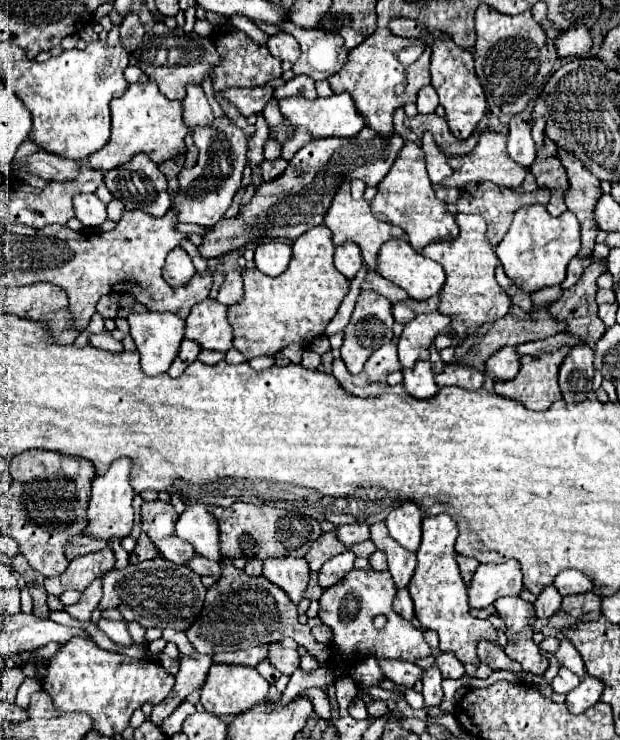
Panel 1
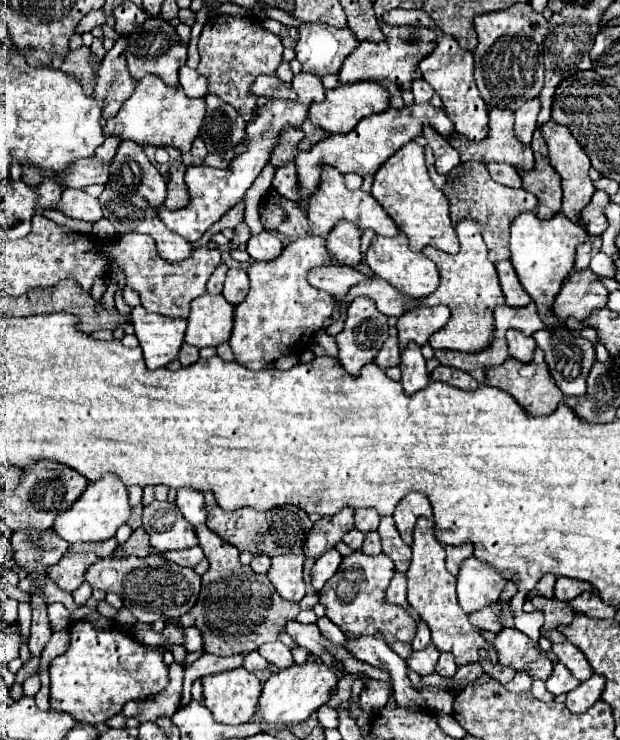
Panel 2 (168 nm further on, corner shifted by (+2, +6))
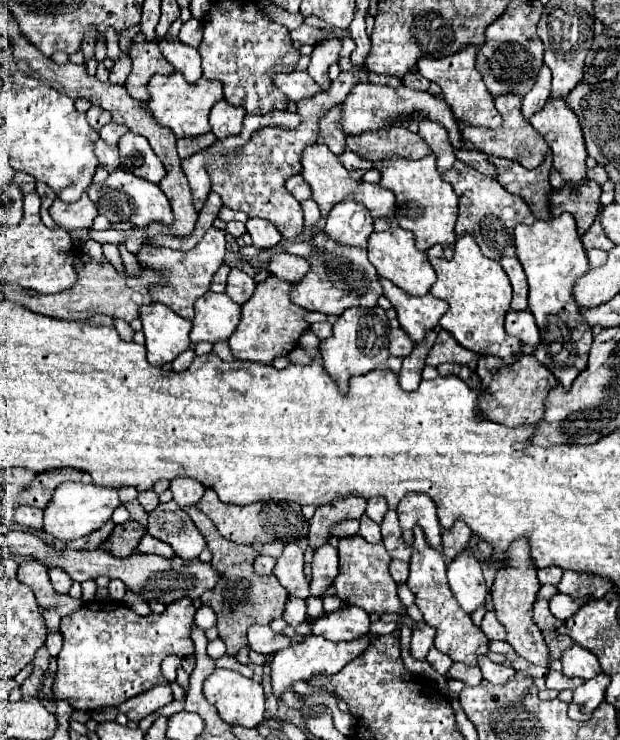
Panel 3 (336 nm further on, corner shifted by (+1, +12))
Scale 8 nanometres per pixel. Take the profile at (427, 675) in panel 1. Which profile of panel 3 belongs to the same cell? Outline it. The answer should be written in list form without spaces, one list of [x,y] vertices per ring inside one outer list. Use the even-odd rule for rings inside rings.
[[[426,622],[414,624],[412,628],[412,644],[410,644],[410,654],[418,660],[424,660],[428,650],[434,646],[434,636],[436,630],[432,626],[428,626]]]

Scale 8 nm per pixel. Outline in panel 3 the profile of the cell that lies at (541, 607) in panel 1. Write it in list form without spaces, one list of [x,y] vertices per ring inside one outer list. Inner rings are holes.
[[[548,566],[548,568],[540,568],[538,570],[538,578],[542,584],[558,584],[562,578],[562,568],[558,566]]]

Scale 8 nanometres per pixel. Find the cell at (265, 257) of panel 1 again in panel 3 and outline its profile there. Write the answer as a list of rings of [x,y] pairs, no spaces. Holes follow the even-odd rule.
[[[250,218],[246,222],[246,228],[248,228],[248,234],[252,236],[252,244],[256,248],[274,248],[282,240],[280,230],[264,218]]]

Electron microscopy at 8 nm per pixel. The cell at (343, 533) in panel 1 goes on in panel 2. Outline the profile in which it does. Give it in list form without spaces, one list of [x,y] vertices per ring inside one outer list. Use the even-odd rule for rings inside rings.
[[[373,508],[355,510],[355,528],[361,530],[363,534],[373,532],[379,526],[379,520],[381,520],[381,516]]]

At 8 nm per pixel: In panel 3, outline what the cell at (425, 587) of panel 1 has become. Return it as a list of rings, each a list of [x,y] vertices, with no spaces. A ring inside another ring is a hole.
[[[420,526],[414,528],[412,548],[414,548],[414,552],[412,552],[412,558],[410,558],[410,576],[408,576],[406,584],[416,596],[414,604],[420,608],[420,612],[424,616],[424,622],[436,628],[434,646],[440,652],[448,654],[454,662],[464,662],[466,666],[476,666],[476,658],[480,654],[490,656],[494,662],[504,662],[506,658],[502,654],[492,654],[490,652],[486,634],[478,626],[474,626],[474,622],[470,620],[470,614],[460,608],[458,600],[450,592],[448,578],[446,578],[446,558],[440,550],[430,548],[426,544],[426,538],[424,538],[424,532],[422,532]]]

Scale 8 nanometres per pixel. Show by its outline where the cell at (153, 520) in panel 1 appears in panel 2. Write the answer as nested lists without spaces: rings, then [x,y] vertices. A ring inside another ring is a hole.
[[[153,500],[143,508],[143,528],[155,552],[185,550],[197,544],[193,526],[179,514],[175,504]]]

